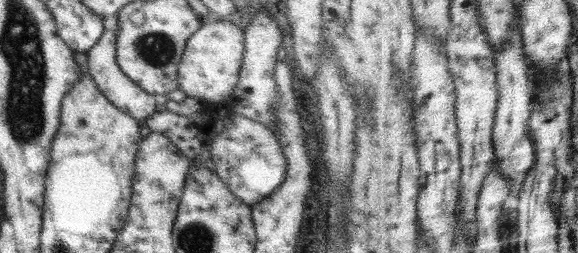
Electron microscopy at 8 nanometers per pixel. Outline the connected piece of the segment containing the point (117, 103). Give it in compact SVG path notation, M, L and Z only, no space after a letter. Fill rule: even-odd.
M104 28L103 35L85 54L87 56L88 72L101 90L101 93L117 109L124 111L127 115L134 117L136 120L146 119L153 115L155 111L157 97L142 90L130 77L127 77L116 62L116 28Z

